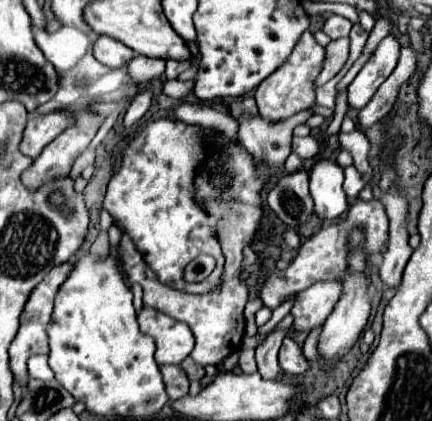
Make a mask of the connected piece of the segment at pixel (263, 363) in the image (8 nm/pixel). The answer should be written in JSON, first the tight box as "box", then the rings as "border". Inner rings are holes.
{"box":[255,329,286,379],"border":[[[274,329],[255,349],[255,360],[258,363],[258,371],[264,379],[274,379],[282,373],[278,365],[278,349],[282,345],[282,339],[286,337],[286,329]]]}

